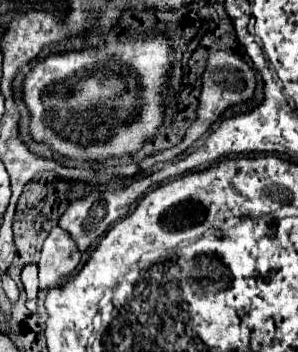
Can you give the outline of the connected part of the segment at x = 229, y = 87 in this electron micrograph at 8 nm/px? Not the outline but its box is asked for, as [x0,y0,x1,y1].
[140,52,257,168]

